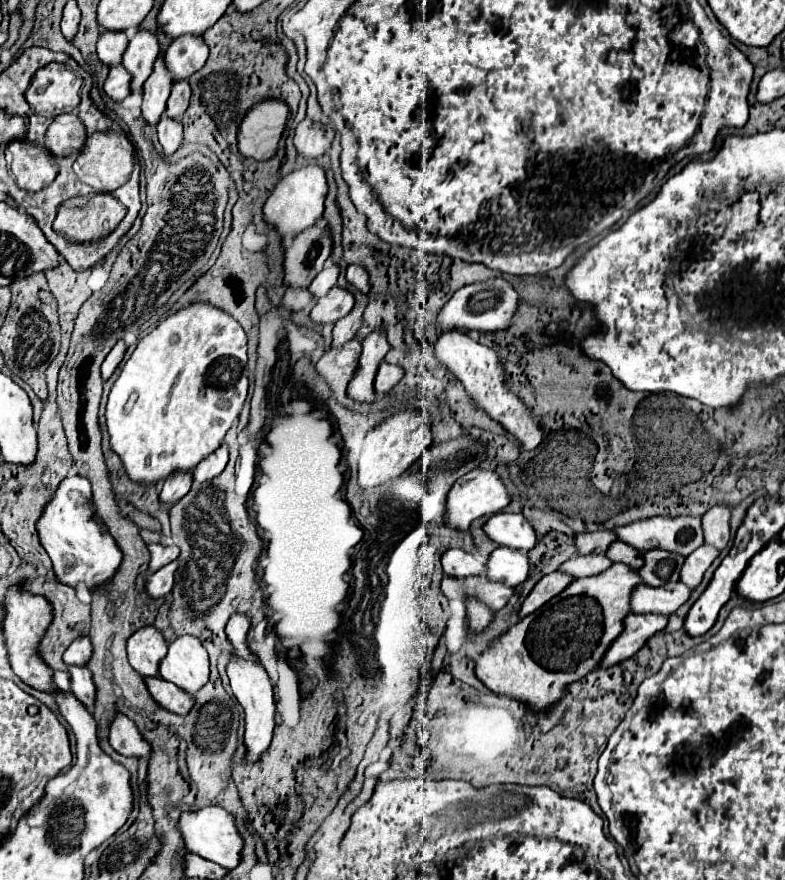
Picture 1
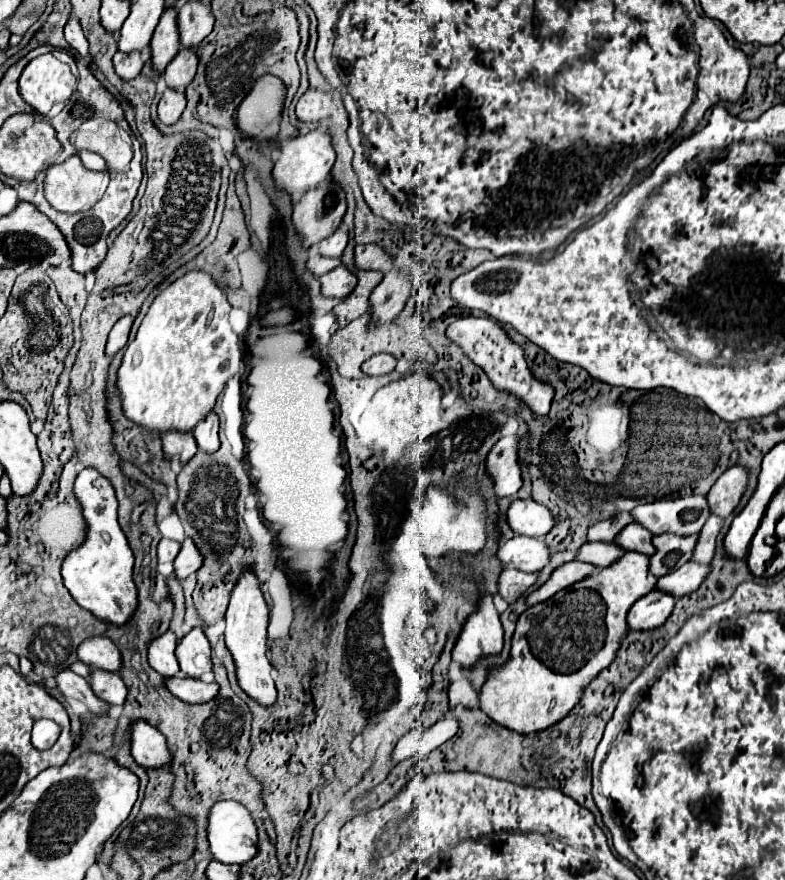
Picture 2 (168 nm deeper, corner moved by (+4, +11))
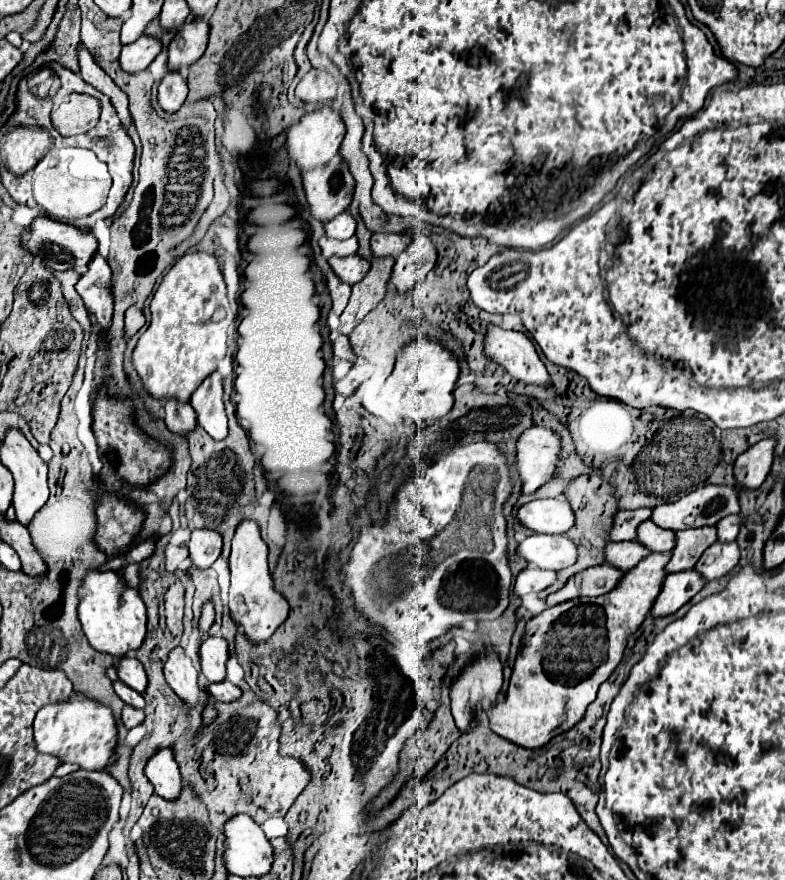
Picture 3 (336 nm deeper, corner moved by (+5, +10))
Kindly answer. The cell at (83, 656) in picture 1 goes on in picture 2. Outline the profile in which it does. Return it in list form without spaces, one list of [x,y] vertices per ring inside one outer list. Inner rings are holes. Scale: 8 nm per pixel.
[[[89,637],[81,645],[77,645],[77,657],[91,665],[105,671],[117,671],[121,667],[119,649],[107,637]]]

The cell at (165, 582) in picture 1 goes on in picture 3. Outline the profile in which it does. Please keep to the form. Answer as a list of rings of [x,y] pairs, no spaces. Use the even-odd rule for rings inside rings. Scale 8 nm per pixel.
[[[196,528],[192,532],[192,540],[190,540],[190,558],[194,562],[194,566],[198,568],[210,568],[220,552],[222,552],[222,538],[218,530],[204,530],[204,528]]]

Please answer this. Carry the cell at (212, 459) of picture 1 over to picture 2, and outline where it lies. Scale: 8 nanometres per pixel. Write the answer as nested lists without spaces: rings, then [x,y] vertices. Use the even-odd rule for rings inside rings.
[[[209,413],[209,417],[205,421],[201,421],[193,435],[195,435],[195,441],[197,441],[197,447],[199,451],[203,453],[215,453],[219,449],[219,419],[215,413]]]

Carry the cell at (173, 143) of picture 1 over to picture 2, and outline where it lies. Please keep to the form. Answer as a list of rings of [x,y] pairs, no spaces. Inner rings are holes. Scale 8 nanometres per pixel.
[[[167,89],[159,101],[159,119],[161,123],[165,125],[173,125],[179,121],[181,113],[185,109],[185,93],[181,91],[173,91],[173,89]]]

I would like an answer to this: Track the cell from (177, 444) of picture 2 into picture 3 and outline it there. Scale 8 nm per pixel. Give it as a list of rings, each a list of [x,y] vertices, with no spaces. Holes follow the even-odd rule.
[[[168,398],[166,400],[166,426],[172,430],[172,432],[178,432],[178,434],[186,434],[190,430],[194,430],[196,426],[196,412],[192,410],[190,404],[184,404],[184,402],[176,402],[174,398]]]

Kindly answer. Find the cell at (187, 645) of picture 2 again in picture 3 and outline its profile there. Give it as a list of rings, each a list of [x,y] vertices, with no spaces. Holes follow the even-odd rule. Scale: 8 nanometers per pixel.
[[[206,638],[200,646],[200,668],[202,676],[212,682],[222,682],[226,678],[226,660],[228,660],[228,642],[224,638]]]

